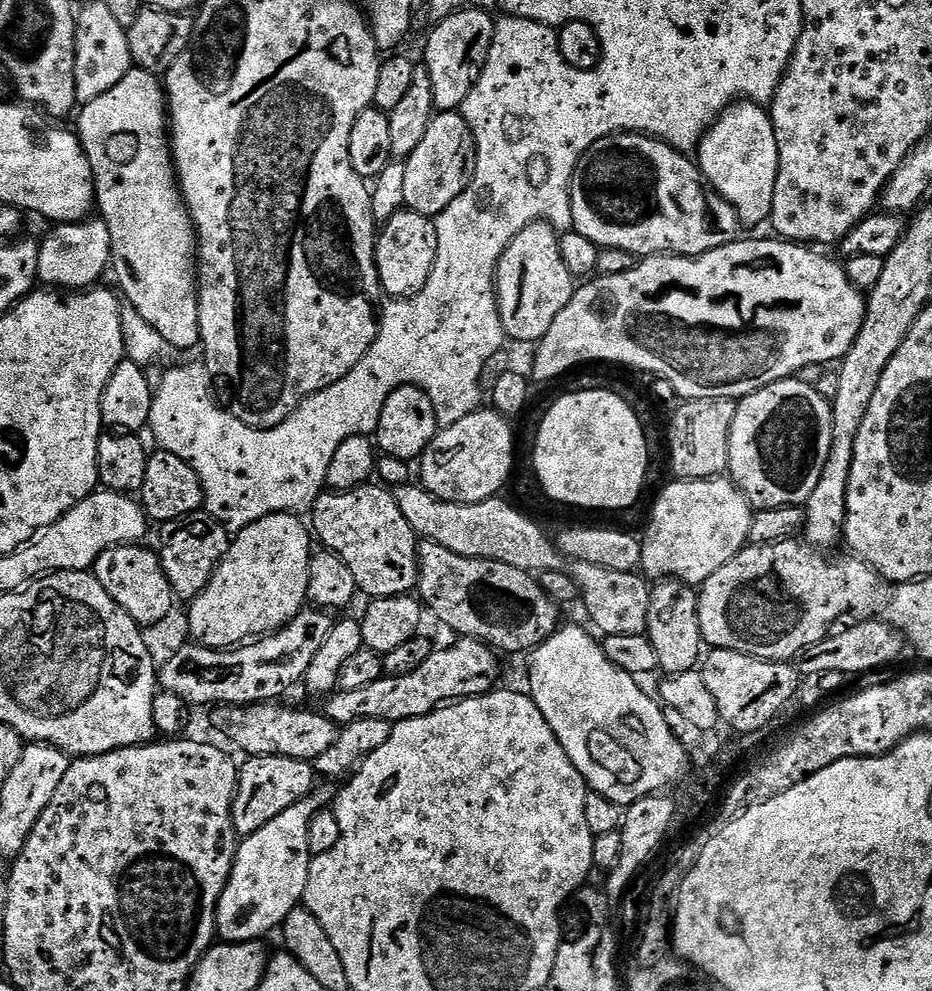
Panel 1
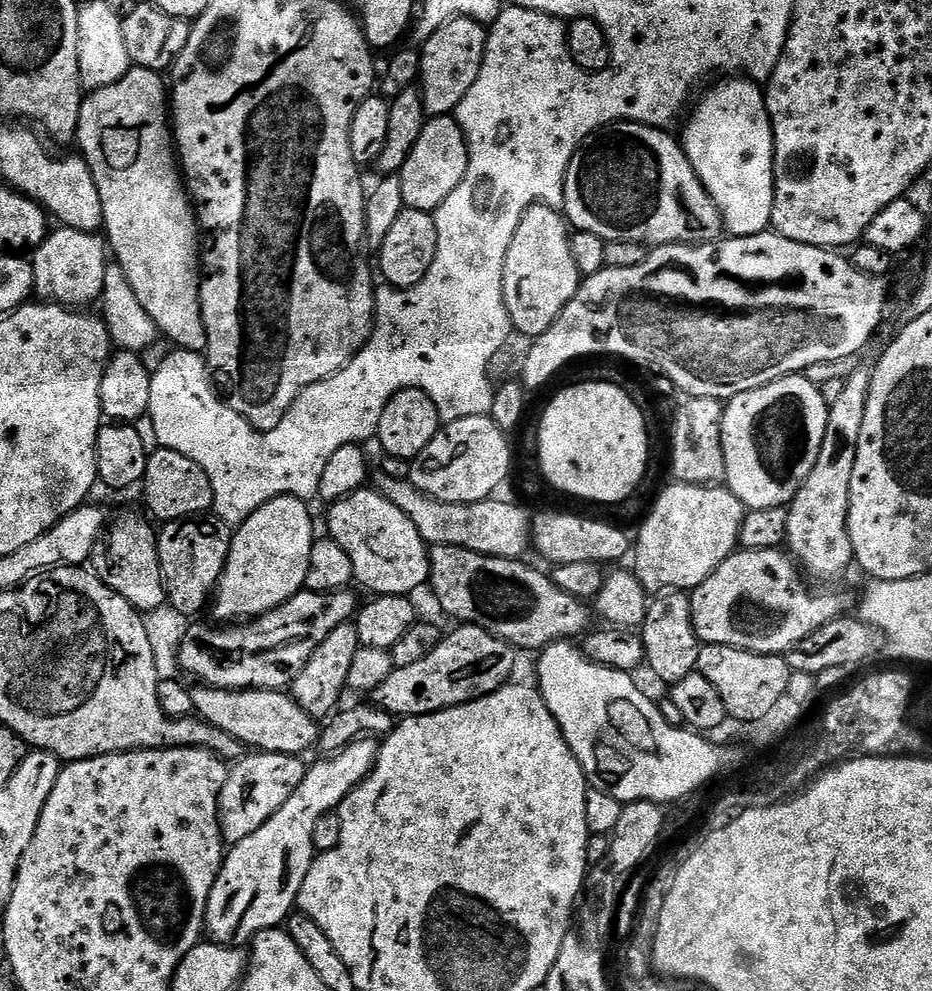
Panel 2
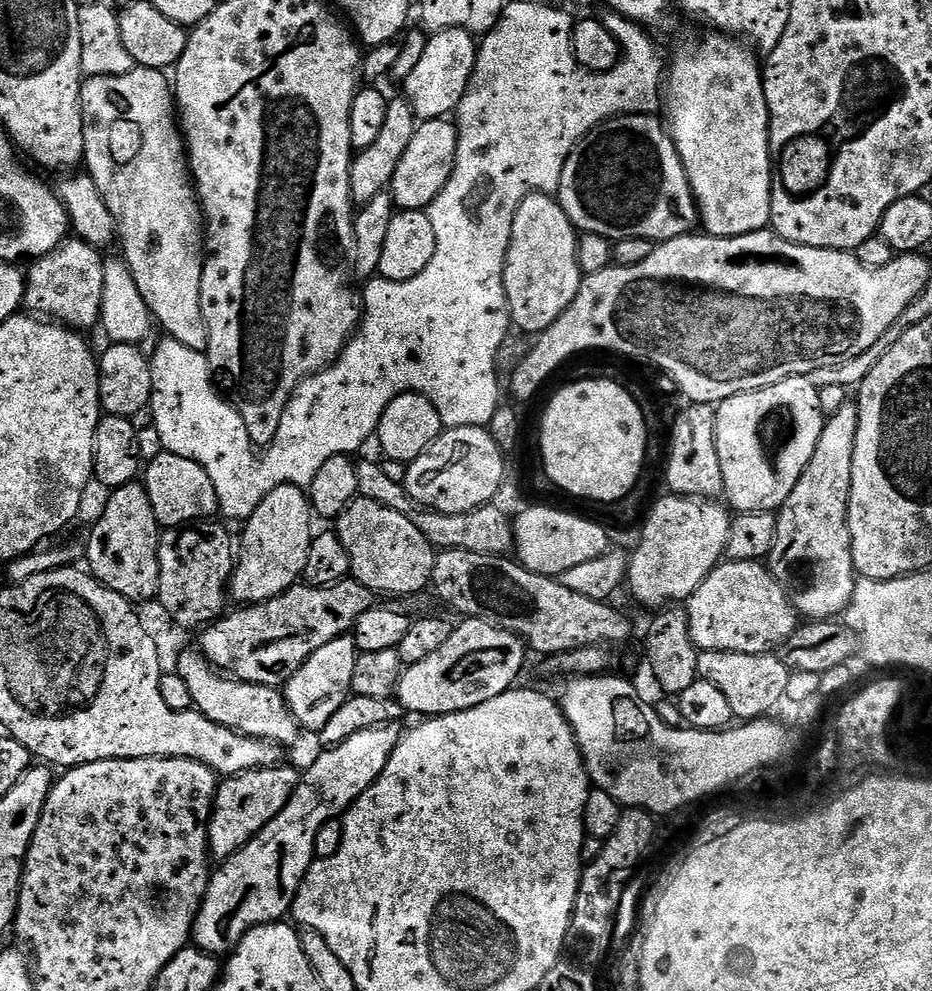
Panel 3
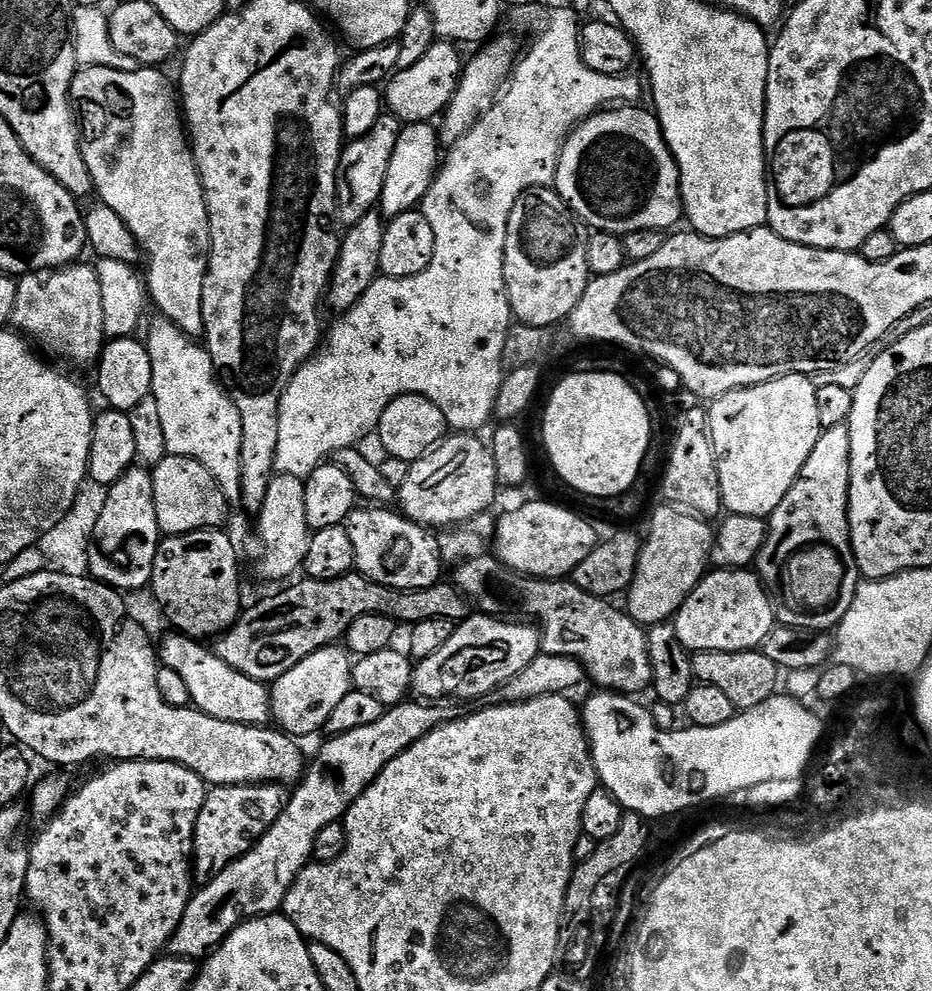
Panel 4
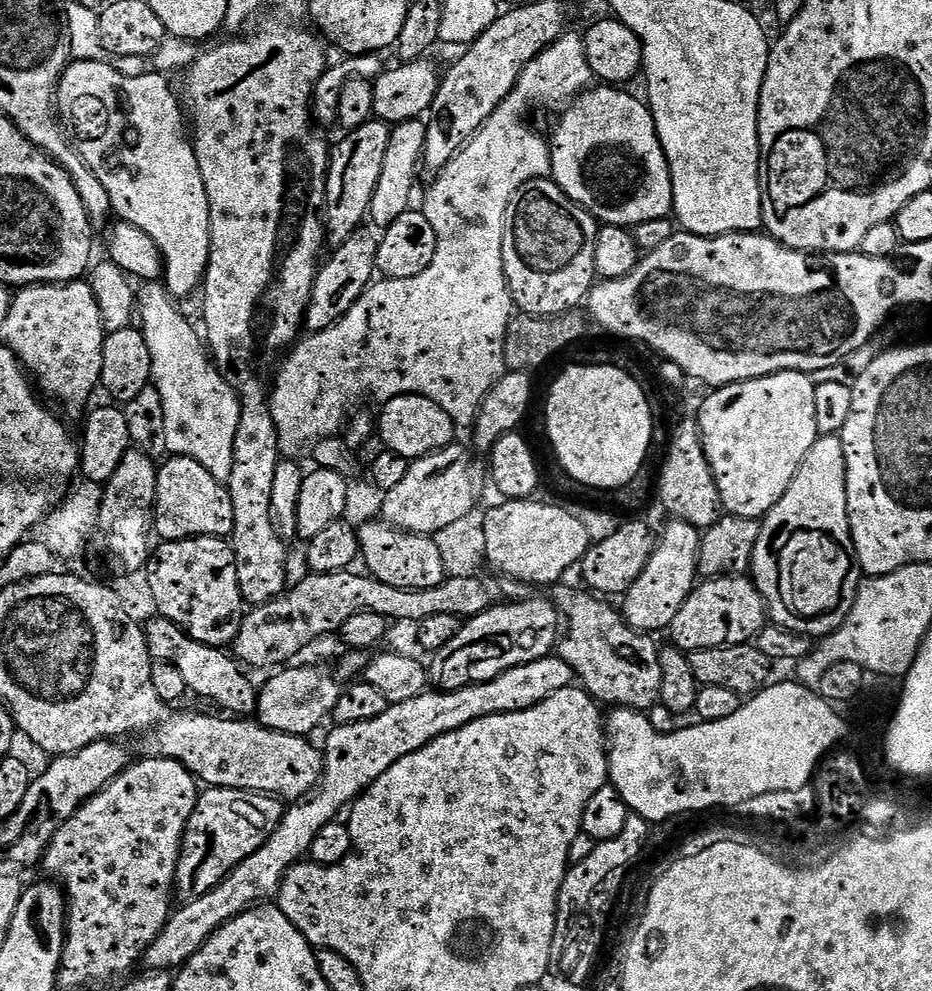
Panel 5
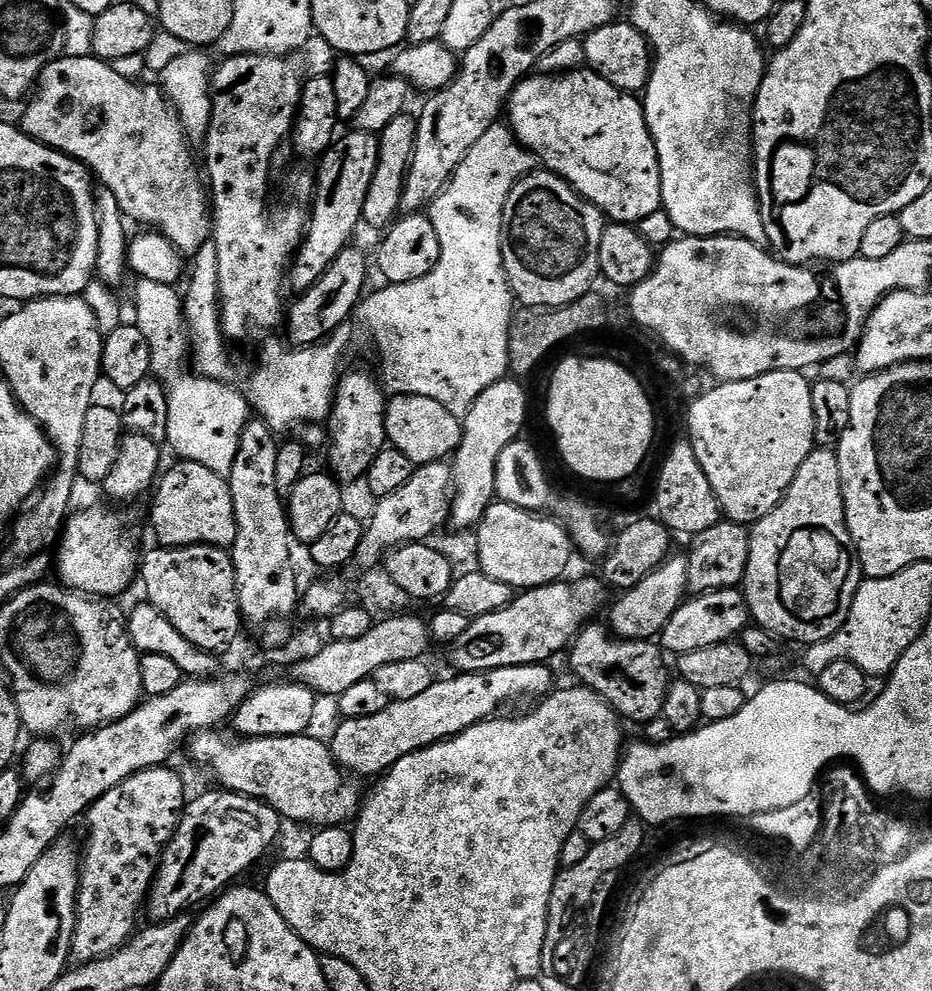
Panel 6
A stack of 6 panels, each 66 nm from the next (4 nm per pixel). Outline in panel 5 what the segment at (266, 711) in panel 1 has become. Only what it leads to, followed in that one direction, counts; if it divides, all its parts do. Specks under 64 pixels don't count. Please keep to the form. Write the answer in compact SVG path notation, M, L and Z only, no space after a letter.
M162 615L149 620L143 625L143 629L148 652L152 655L153 661L157 664L175 666L182 674L193 697L201 696L202 699L217 704L221 708L217 708L221 713L231 714L236 718L248 718L255 713L257 685L252 685L244 677L245 669L238 663L235 655L229 654L223 648L194 642L194 638L190 638L174 622L170 622Z

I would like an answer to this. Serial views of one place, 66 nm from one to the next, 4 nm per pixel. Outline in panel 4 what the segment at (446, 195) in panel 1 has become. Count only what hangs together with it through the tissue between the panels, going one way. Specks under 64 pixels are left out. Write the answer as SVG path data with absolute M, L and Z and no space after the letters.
M432 122L403 125L398 136L398 143L394 146L394 155L390 158L386 183L382 185L379 211L385 217L391 218L419 209L423 205L424 195L436 181L436 174L440 170L441 163L442 145L437 125Z

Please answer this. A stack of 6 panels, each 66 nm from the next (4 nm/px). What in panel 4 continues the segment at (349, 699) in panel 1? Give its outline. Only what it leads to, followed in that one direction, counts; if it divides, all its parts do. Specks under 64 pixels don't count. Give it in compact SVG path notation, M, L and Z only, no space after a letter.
M483 614L469 615L467 620L459 621L450 634L450 642L442 646L442 650L430 654L430 658L419 661L415 665L416 673L412 679L412 692L424 702L456 702L452 700L480 700L483 696L495 693L514 674L526 670L530 662L540 655L540 629L528 622L513 622L508 618L497 618Z

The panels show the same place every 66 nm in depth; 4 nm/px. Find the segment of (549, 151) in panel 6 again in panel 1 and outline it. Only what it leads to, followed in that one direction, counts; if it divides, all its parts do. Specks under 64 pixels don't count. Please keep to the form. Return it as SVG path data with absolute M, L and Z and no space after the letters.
M615 132L612 136L602 138L590 146L584 155L580 157L578 166L572 175L572 228L578 234L590 238L601 249L613 248L618 251L626 251L635 258L647 258L661 254L671 254L674 256L701 256L715 248L721 248L727 244L733 244L741 235L742 225L740 215L736 212L736 207L726 198L722 198L714 191L711 184L704 179L704 174L700 170L699 163L691 155L685 154L672 148L664 140L659 140L656 136L643 136L641 132Z

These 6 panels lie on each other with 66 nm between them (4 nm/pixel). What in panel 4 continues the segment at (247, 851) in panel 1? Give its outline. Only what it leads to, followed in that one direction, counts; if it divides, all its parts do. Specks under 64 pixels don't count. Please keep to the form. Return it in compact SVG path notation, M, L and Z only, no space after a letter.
M405 702L385 711L378 722L370 726L362 726L358 730L350 730L341 736L325 739L316 761L307 765L302 779L295 785L290 799L285 803L282 814L266 830L266 834L242 858L238 858L222 874L213 876L203 886L197 887L192 893L192 901L186 906L186 914L172 935L167 951L174 956L181 956L183 960L203 961L216 951L227 936L245 920L253 920L255 916L271 916L279 913L284 906L284 899L294 886L294 878L298 878L300 871L313 859L314 838L318 838L324 827L343 821L354 801L376 781L378 774L382 774L384 767L394 758L401 756L406 749L414 746L426 734L430 734L441 724L457 719L458 712L452 706L433 706L428 702Z

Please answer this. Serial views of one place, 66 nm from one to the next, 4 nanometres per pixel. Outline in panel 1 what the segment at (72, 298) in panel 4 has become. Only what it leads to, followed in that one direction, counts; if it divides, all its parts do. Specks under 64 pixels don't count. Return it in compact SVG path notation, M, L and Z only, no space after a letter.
M99 218L79 220L76 224L58 224L51 229L45 240L39 241L38 270L39 283L56 290L83 290L101 283L103 274L112 262L110 230Z

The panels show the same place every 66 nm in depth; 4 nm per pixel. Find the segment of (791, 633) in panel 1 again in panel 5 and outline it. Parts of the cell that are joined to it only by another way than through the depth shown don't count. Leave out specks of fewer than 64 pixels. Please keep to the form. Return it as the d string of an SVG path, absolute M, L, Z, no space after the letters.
M747 575L720 576L716 580L705 579L703 582L697 583L691 594L686 598L682 610L678 610L678 618L674 618L670 629L671 643L680 651L687 653L721 648L722 646L738 646L755 641L756 635L763 630L765 623L764 600Z

